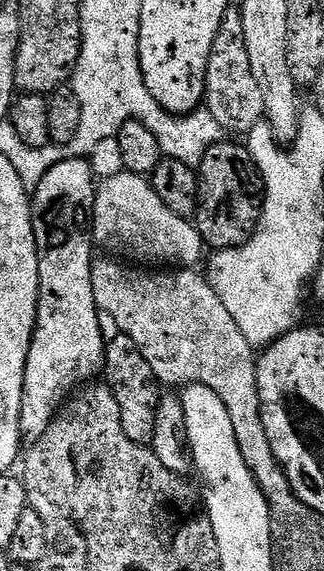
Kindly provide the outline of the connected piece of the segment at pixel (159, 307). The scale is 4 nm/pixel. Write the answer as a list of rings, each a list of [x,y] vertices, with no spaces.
[[[94,262],[91,267],[93,299],[97,303],[98,312],[105,314],[106,311],[117,322],[118,329],[141,350],[141,355],[145,358],[144,366],[157,374],[159,382],[177,389],[197,383],[209,387],[219,395],[226,407],[232,431],[248,469],[273,503],[275,515],[285,515],[285,511],[281,511],[281,503],[274,502],[281,499],[281,495],[294,494],[285,471],[267,441],[266,430],[263,429],[255,351],[249,346],[247,337],[243,337],[239,325],[231,321],[231,313],[227,313],[223,301],[215,293],[208,278],[202,272],[200,275],[200,270],[197,269],[134,269],[124,262],[113,262],[117,263]]]

